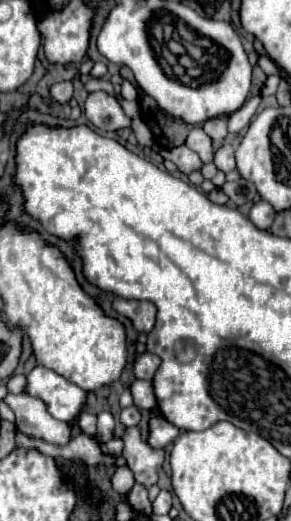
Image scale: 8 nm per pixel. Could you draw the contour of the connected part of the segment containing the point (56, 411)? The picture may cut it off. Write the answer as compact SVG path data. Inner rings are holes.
M37 366L27 374L27 392L41 398L53 418L71 422L87 404L87 392L57 372Z

